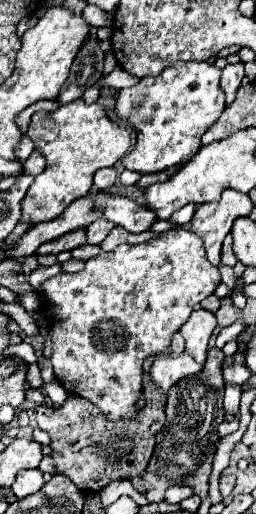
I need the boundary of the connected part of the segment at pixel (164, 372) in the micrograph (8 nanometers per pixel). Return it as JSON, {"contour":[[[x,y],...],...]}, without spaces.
{"contour":[[[187,352],[179,356],[157,356],[151,364],[151,378],[157,382],[157,386],[167,394],[173,384],[177,384],[181,378],[197,374],[203,366],[195,362],[195,358]]]}

